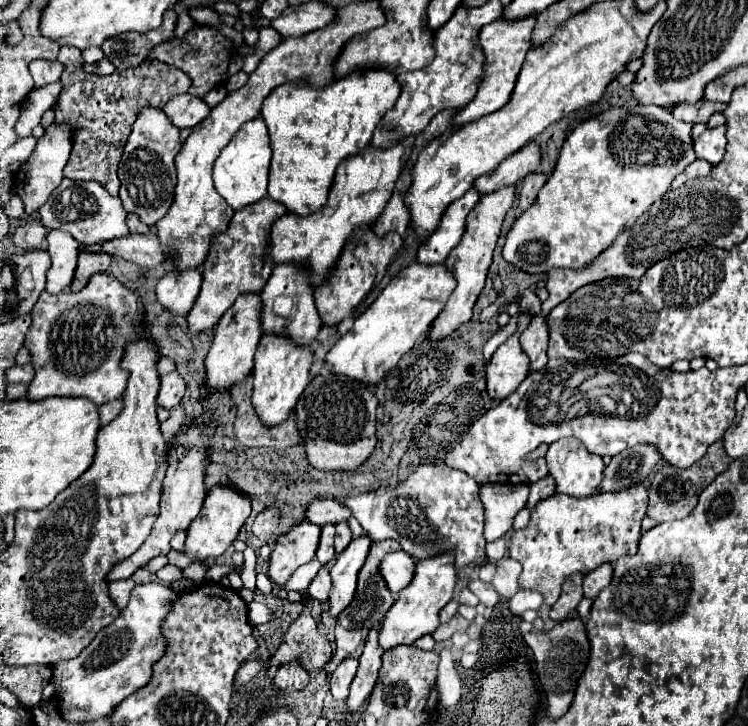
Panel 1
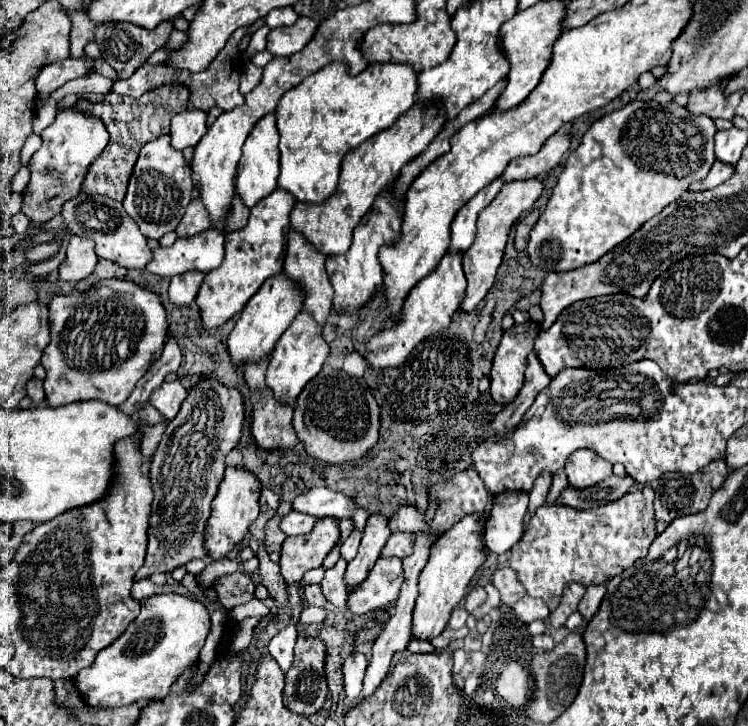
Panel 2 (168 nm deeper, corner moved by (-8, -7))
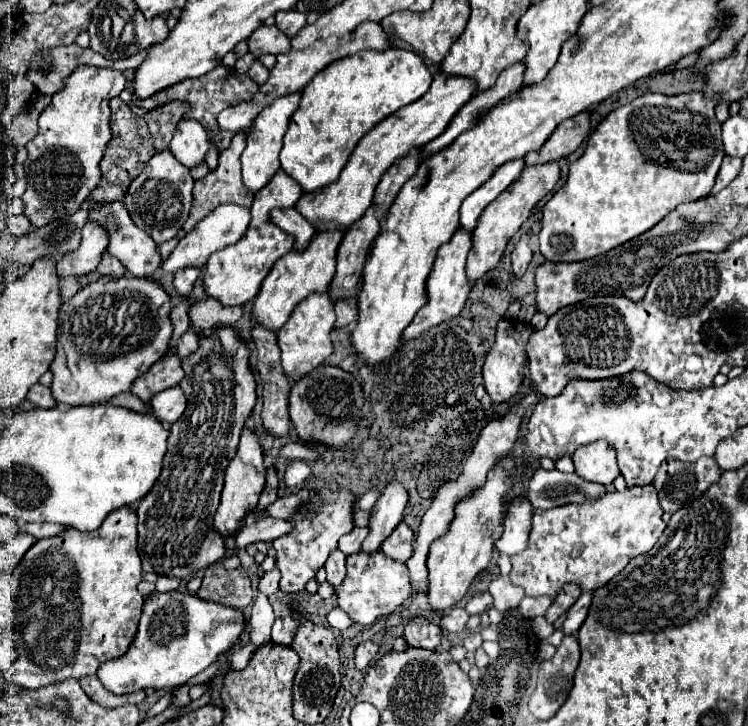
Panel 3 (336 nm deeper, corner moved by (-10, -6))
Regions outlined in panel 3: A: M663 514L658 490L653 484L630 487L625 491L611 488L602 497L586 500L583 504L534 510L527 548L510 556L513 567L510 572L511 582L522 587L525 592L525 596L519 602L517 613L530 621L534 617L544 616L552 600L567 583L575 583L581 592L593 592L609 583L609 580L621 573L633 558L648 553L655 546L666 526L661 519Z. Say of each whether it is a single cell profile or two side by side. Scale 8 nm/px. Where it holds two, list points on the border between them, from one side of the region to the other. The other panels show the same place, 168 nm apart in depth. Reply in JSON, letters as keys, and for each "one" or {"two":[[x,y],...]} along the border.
{"A":{"two":[[525,596],[546,595],[551,600]]}}

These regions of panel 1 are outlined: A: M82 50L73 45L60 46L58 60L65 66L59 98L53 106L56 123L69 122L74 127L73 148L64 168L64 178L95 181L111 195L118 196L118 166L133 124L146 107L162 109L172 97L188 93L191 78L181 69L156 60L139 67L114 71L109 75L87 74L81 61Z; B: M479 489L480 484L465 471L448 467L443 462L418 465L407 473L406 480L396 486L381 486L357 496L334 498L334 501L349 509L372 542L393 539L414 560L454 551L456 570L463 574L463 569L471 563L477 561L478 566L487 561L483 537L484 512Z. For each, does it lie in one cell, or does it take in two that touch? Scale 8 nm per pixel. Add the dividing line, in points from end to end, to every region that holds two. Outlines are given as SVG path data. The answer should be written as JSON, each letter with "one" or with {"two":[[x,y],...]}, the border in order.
{"A":"one","B":"one"}

